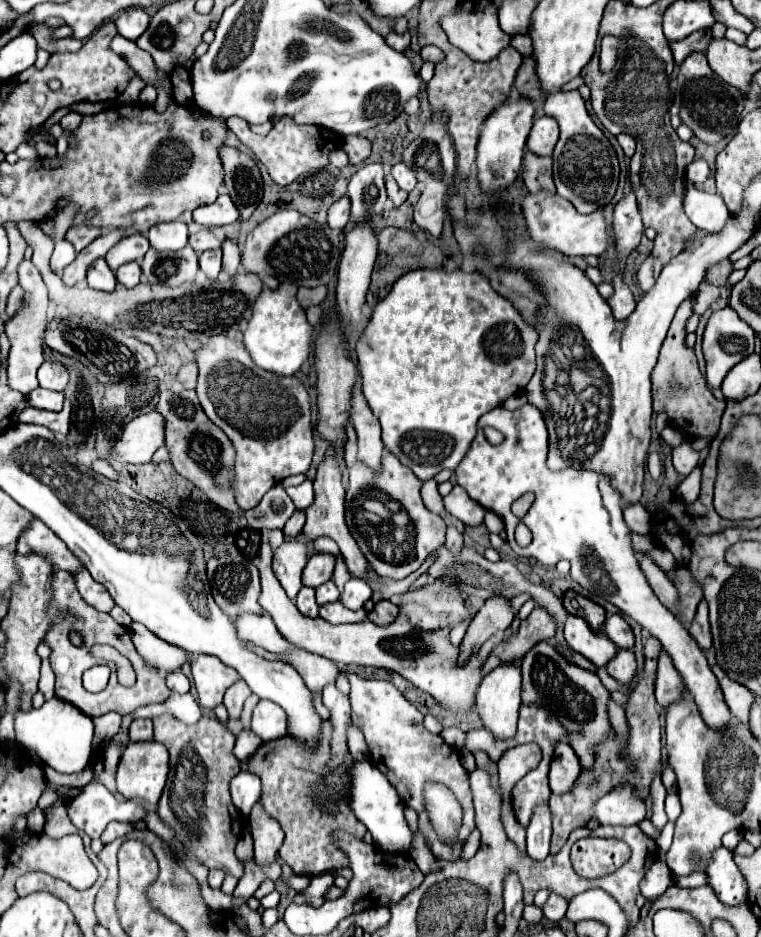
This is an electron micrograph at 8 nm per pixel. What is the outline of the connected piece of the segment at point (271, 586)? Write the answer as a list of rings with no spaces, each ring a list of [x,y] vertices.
[[[264,542],[258,550],[258,556],[254,558],[256,568],[260,570],[260,584],[262,592],[258,598],[258,604],[272,616],[278,632],[292,642],[294,646],[324,656],[340,666],[358,664],[358,666],[376,666],[386,668],[392,672],[398,672],[406,680],[410,680],[416,688],[422,692],[428,692],[434,696],[444,708],[452,712],[470,710],[474,706],[474,694],[482,680],[482,662],[478,656],[470,656],[470,660],[464,666],[456,664],[458,648],[454,648],[448,640],[446,632],[418,632],[414,630],[406,618],[396,618],[388,626],[378,626],[370,620],[358,622],[358,624],[330,624],[324,618],[308,618],[302,616],[294,602],[282,592],[282,586],[278,584],[270,564],[272,564],[272,548],[268,542]]]

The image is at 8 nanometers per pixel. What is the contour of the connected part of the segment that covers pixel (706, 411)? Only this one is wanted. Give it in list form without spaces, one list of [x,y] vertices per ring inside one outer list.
[[[686,300],[680,304],[668,336],[662,344],[658,364],[652,372],[652,396],[654,396],[654,412],[666,412],[672,426],[678,426],[684,434],[704,438],[708,434],[716,434],[720,428],[720,418],[724,414],[726,402],[714,398],[714,394],[706,388],[706,380],[698,370],[696,356],[692,348],[684,346],[684,324],[692,314],[692,302]]]

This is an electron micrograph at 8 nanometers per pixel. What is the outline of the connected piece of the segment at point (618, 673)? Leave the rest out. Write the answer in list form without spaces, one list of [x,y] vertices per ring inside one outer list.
[[[618,650],[618,656],[614,656],[614,660],[606,666],[608,668],[608,674],[622,682],[622,684],[630,684],[636,676],[636,658],[634,658],[634,652],[622,652]]]

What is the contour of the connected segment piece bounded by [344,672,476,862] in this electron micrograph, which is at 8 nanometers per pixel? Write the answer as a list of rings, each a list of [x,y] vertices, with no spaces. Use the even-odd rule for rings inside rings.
[[[344,672],[344,674],[352,688],[350,690],[352,722],[354,722],[354,726],[358,726],[362,730],[362,734],[366,738],[370,761],[379,770],[385,770],[390,784],[394,784],[402,802],[418,812],[418,832],[424,834],[424,840],[426,840],[430,852],[440,860],[450,860],[450,862],[462,860],[464,840],[470,836],[470,832],[476,828],[476,824],[474,824],[472,790],[470,790],[470,782],[468,782],[468,772],[460,764],[460,752],[456,748],[448,746],[442,740],[442,736],[434,736],[424,728],[424,724],[422,724],[424,716],[420,714],[420,710],[412,702],[408,702],[392,682],[366,680],[352,672]],[[430,780],[448,786],[456,794],[458,802],[462,804],[464,822],[462,822],[454,848],[448,848],[442,844],[442,840],[434,834],[434,830],[426,818],[426,812],[422,808],[422,788]]]

